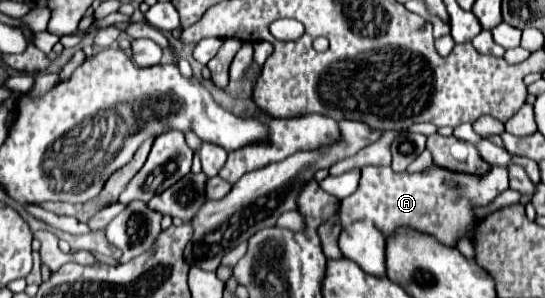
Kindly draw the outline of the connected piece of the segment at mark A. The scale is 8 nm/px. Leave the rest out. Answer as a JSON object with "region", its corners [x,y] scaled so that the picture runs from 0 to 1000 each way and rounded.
{"region":[[[670,557],[662,570],[655,638],[640,664],[626,671],[626,752],[640,758],[651,738],[677,732],[706,792],[721,785],[728,758],[754,758],[769,779],[798,792],[817,826],[835,826],[842,792],[868,799],[872,752],[879,745],[868,732],[868,698],[897,685],[930,631],[934,577],[916,557],[901,564],[890,591],[839,584],[802,557],[776,584],[728,584],[710,557]]]}

